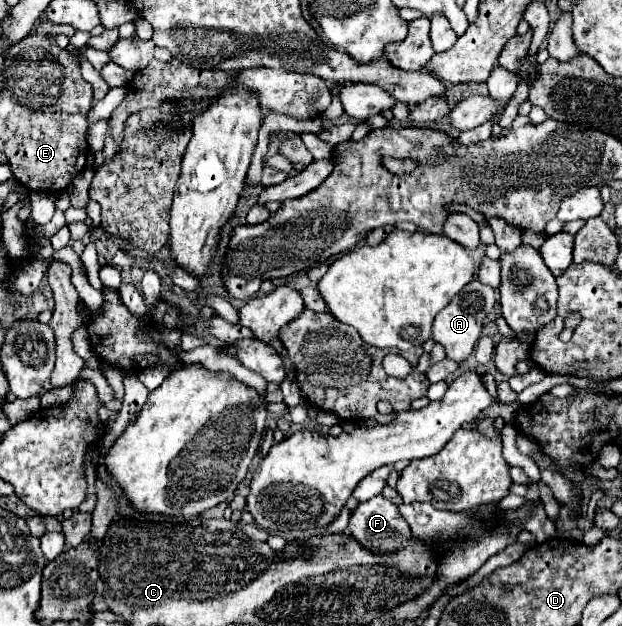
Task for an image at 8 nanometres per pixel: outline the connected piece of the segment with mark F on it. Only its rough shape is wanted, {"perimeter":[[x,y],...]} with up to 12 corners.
{"perimeter":[[377,495],[359,503],[351,535],[373,553],[411,537],[395,503]]}

